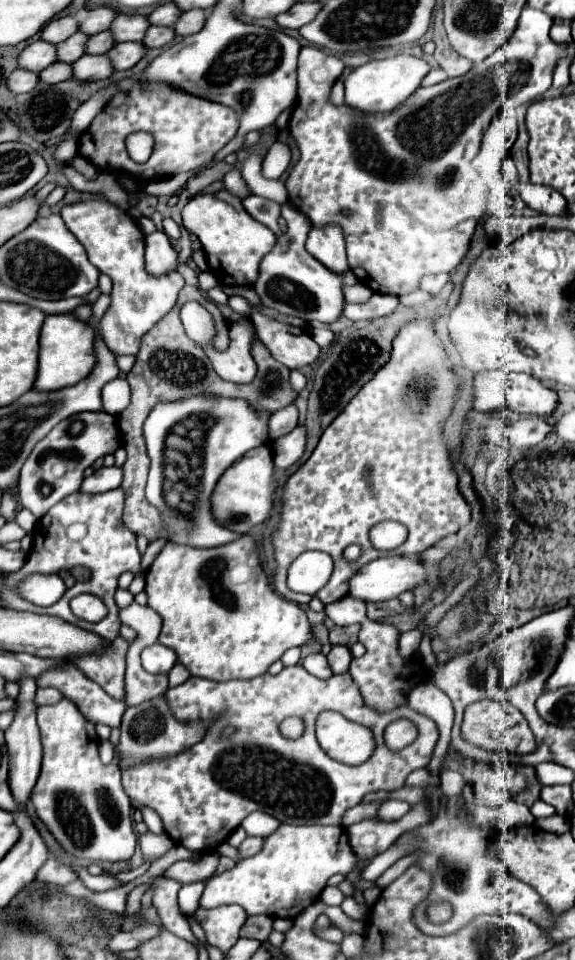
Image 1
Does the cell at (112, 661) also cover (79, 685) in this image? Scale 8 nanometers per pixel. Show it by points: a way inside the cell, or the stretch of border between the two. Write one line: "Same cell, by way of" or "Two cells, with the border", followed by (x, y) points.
Two cells, with the border (70, 660), (71, 664), (75, 665), (75, 668), (81, 669), (87, 678), (98, 683), (110, 697), (113, 697), (116, 701), (125, 702)

